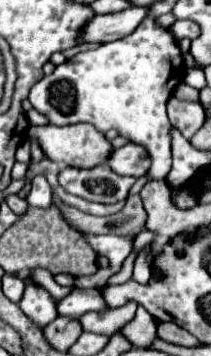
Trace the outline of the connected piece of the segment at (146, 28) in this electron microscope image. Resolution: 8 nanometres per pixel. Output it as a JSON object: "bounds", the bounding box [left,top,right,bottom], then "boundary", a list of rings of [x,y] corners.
{"bounds":[28,19,186,179],"boundary":[[[144,19],[134,33],[116,39],[112,43],[104,43],[96,49],[82,51],[76,57],[68,59],[66,63],[58,65],[52,75],[44,77],[32,87],[28,101],[36,111],[46,115],[52,125],[92,123],[96,129],[102,129],[102,133],[106,133],[108,129],[118,129],[120,135],[148,149],[152,159],[152,167],[148,173],[156,179],[164,179],[172,167],[172,153],[170,153],[172,123],[168,121],[166,115],[166,101],[176,89],[176,85],[182,83],[184,71],[186,67],[184,67],[182,51],[176,45],[174,35],[168,29],[160,27],[156,19]]]}

